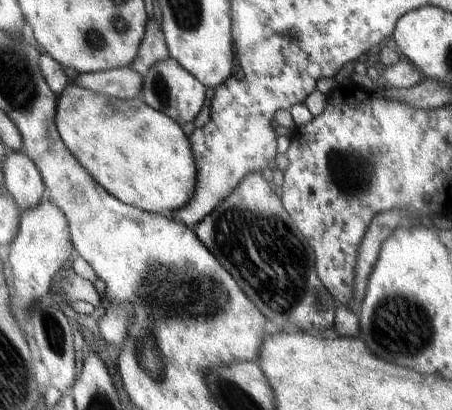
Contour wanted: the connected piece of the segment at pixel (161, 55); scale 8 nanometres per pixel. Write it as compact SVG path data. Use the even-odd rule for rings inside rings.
M150 19L147 21L136 59L129 66L144 77L146 72L150 71L150 68L158 61L164 61L170 57L162 27L155 19Z

